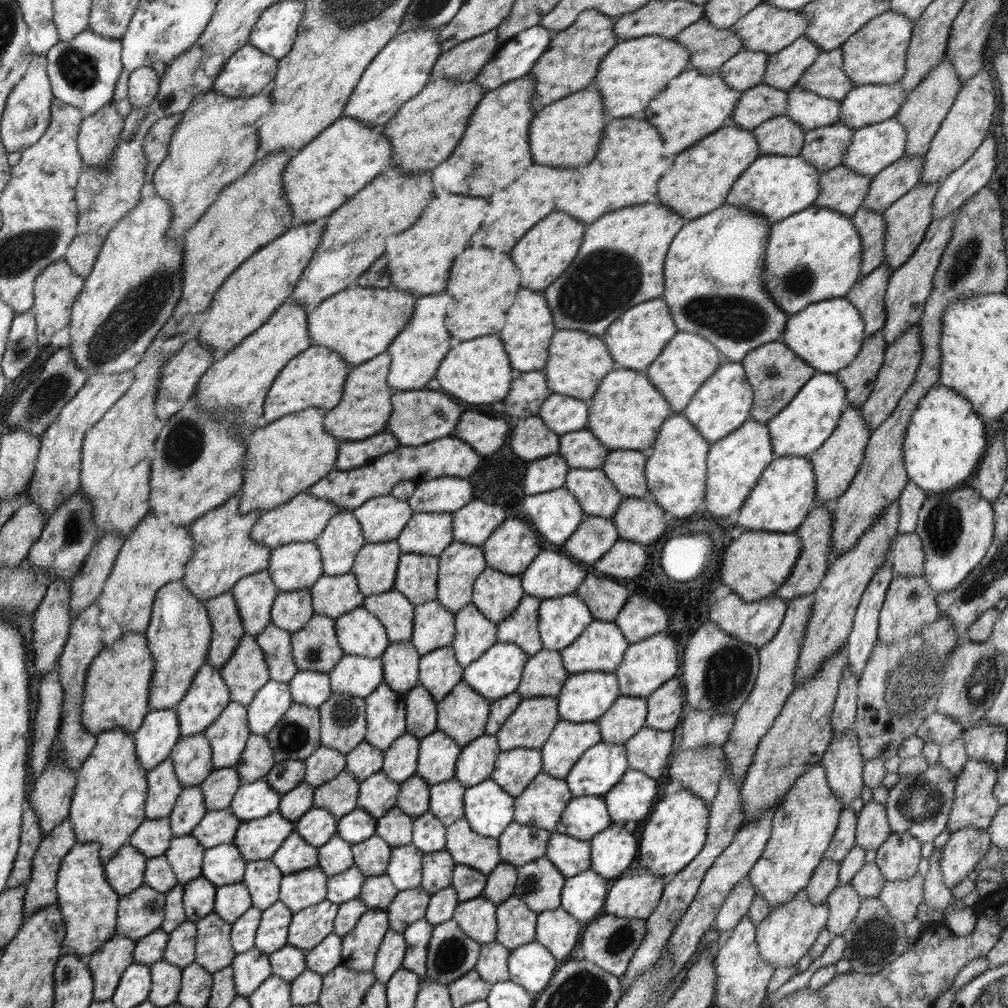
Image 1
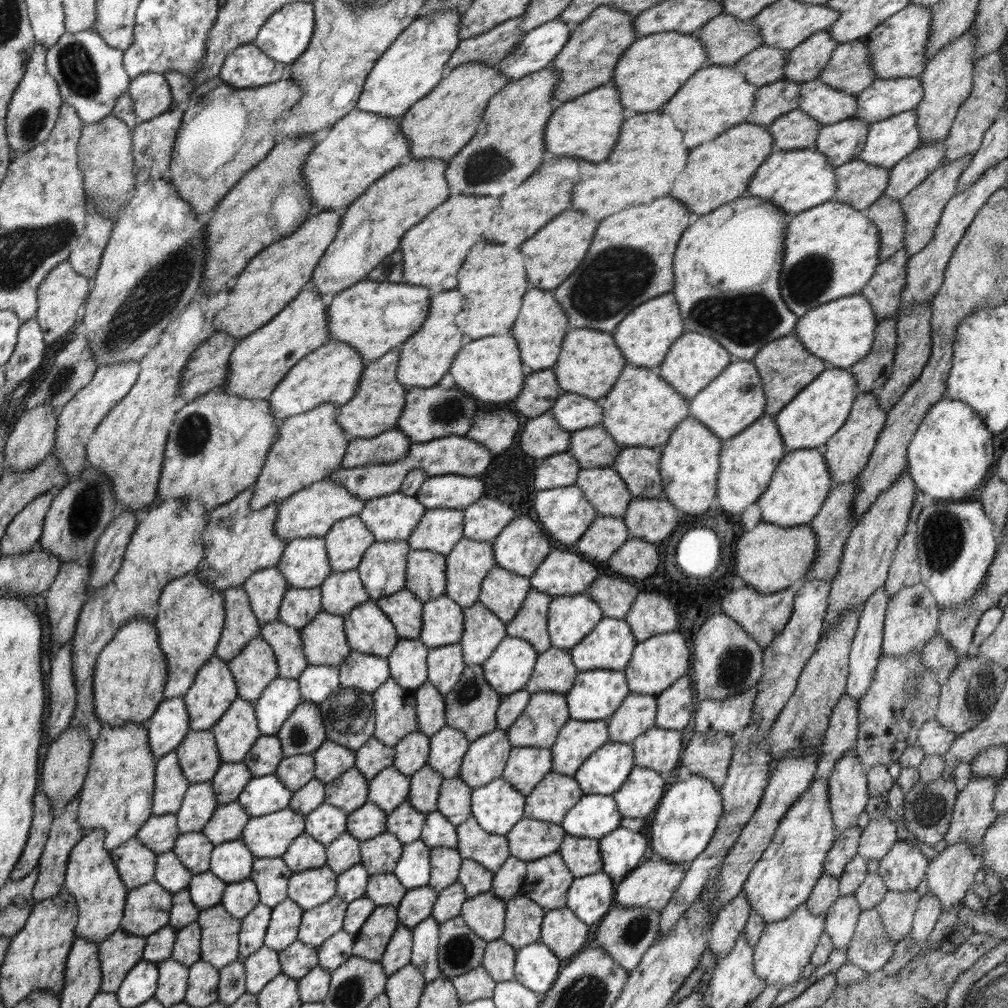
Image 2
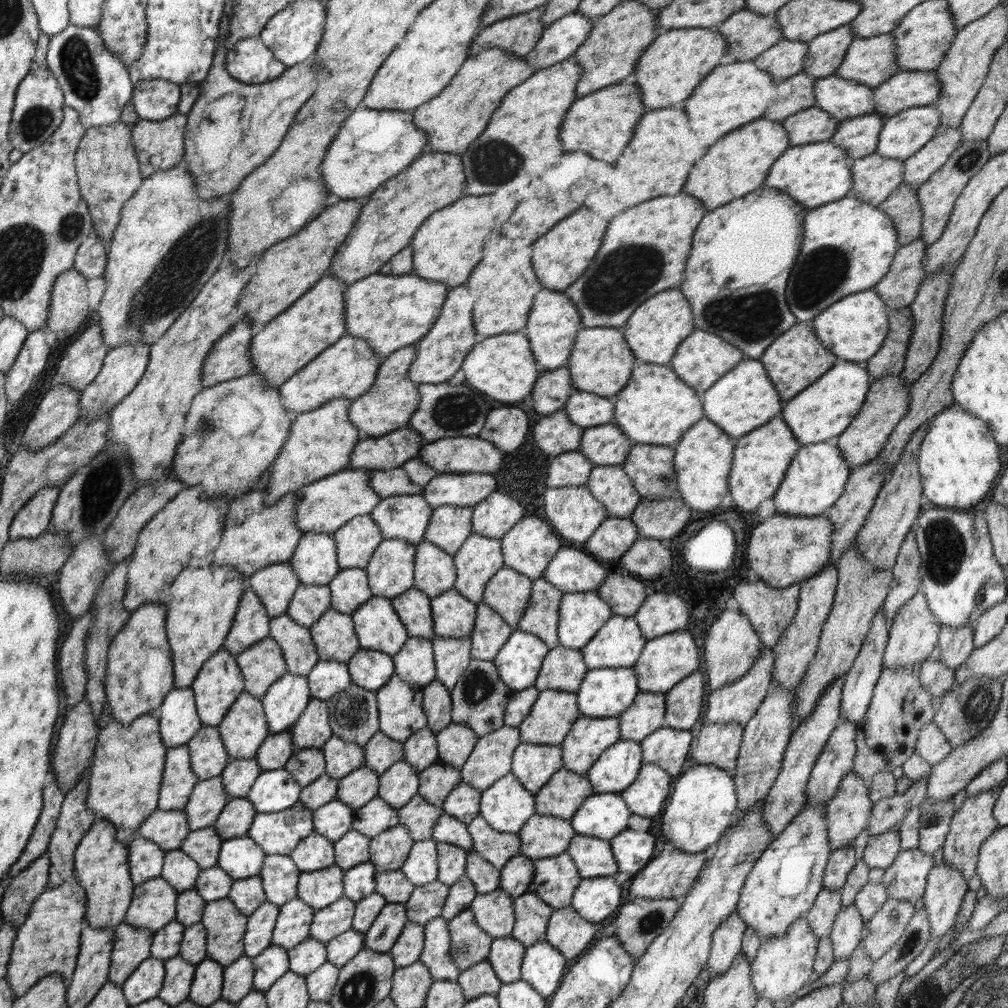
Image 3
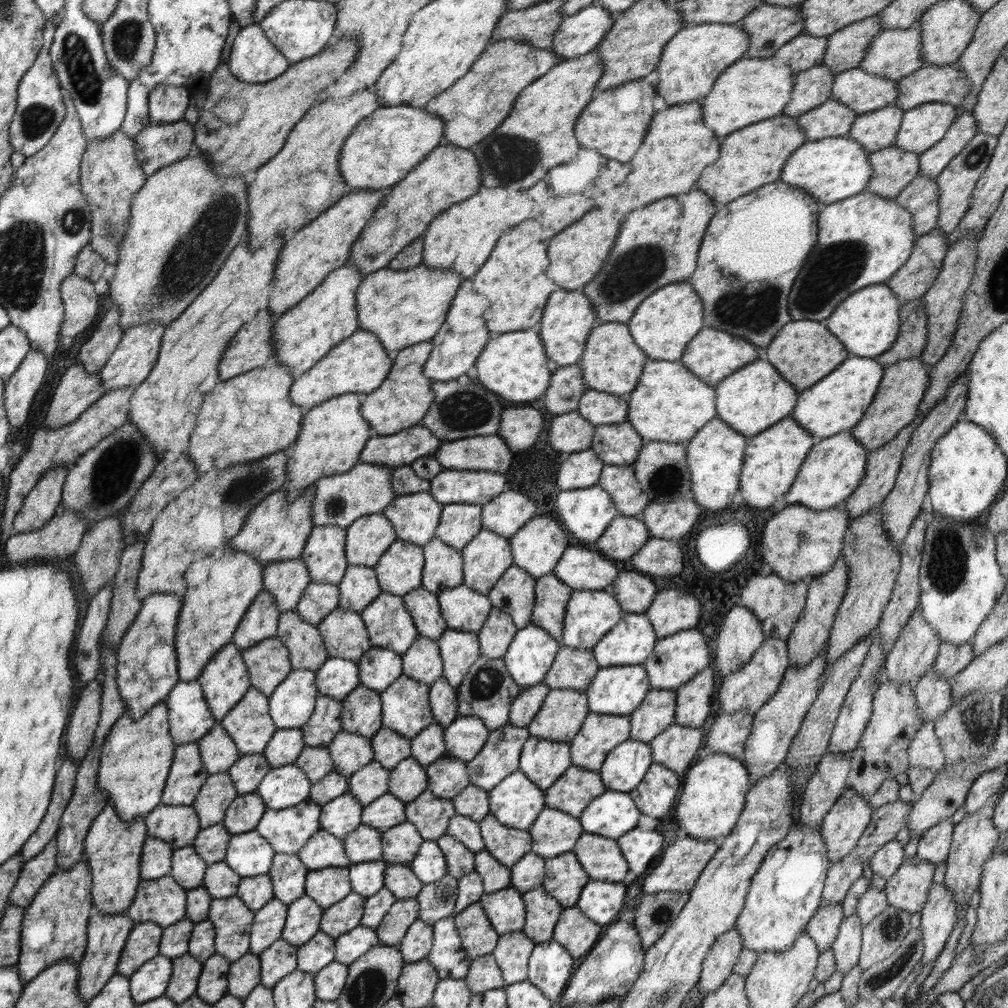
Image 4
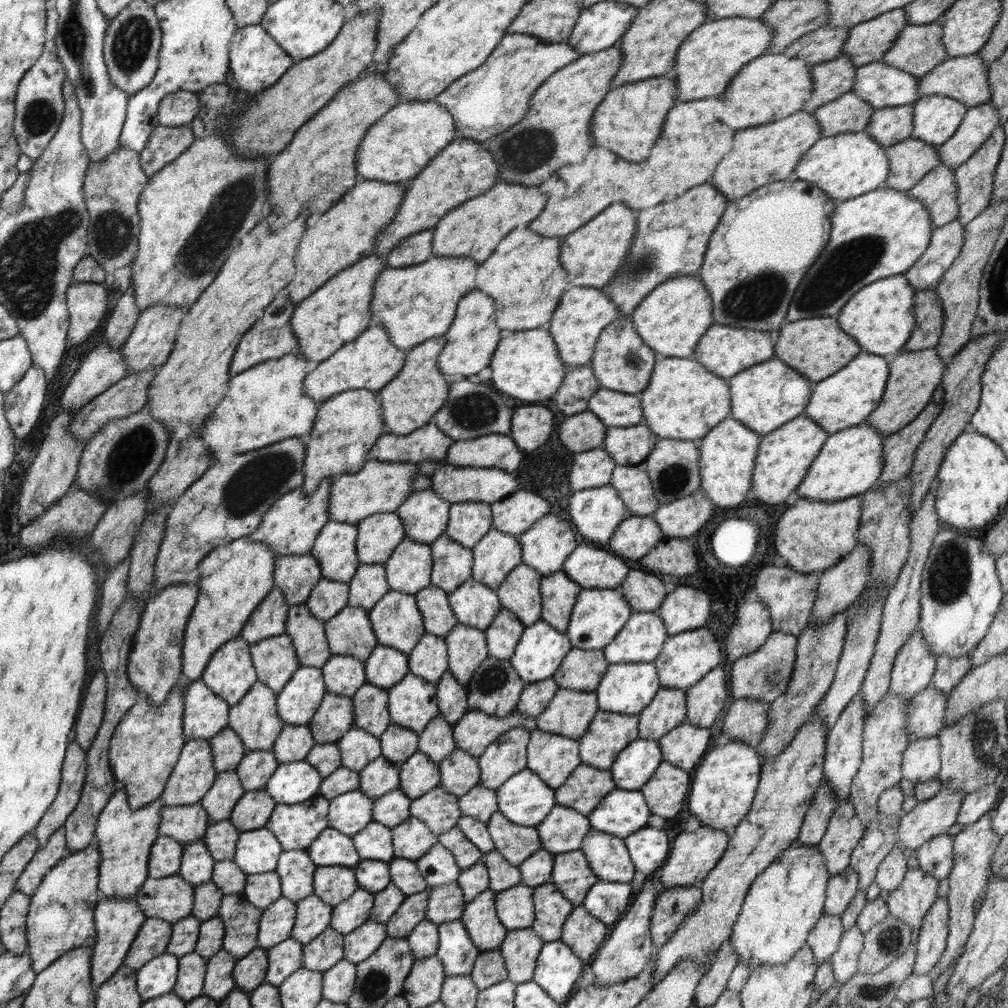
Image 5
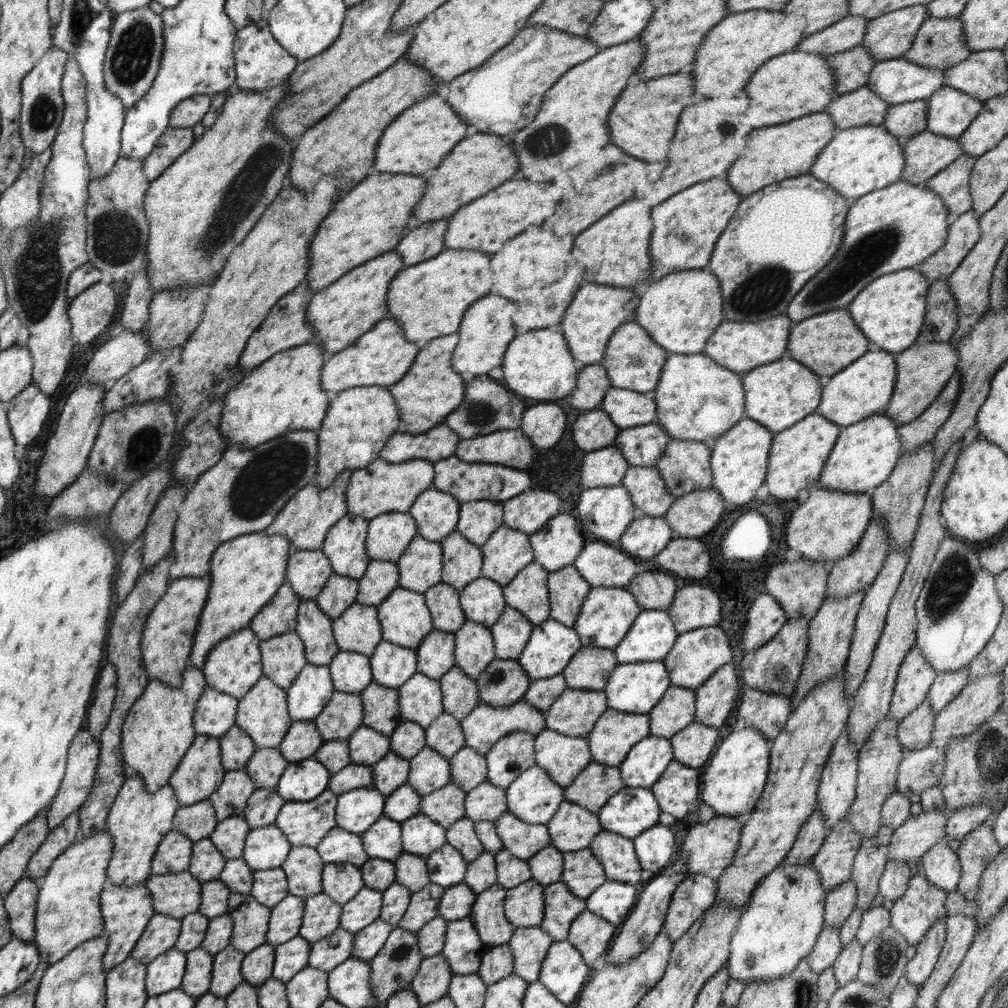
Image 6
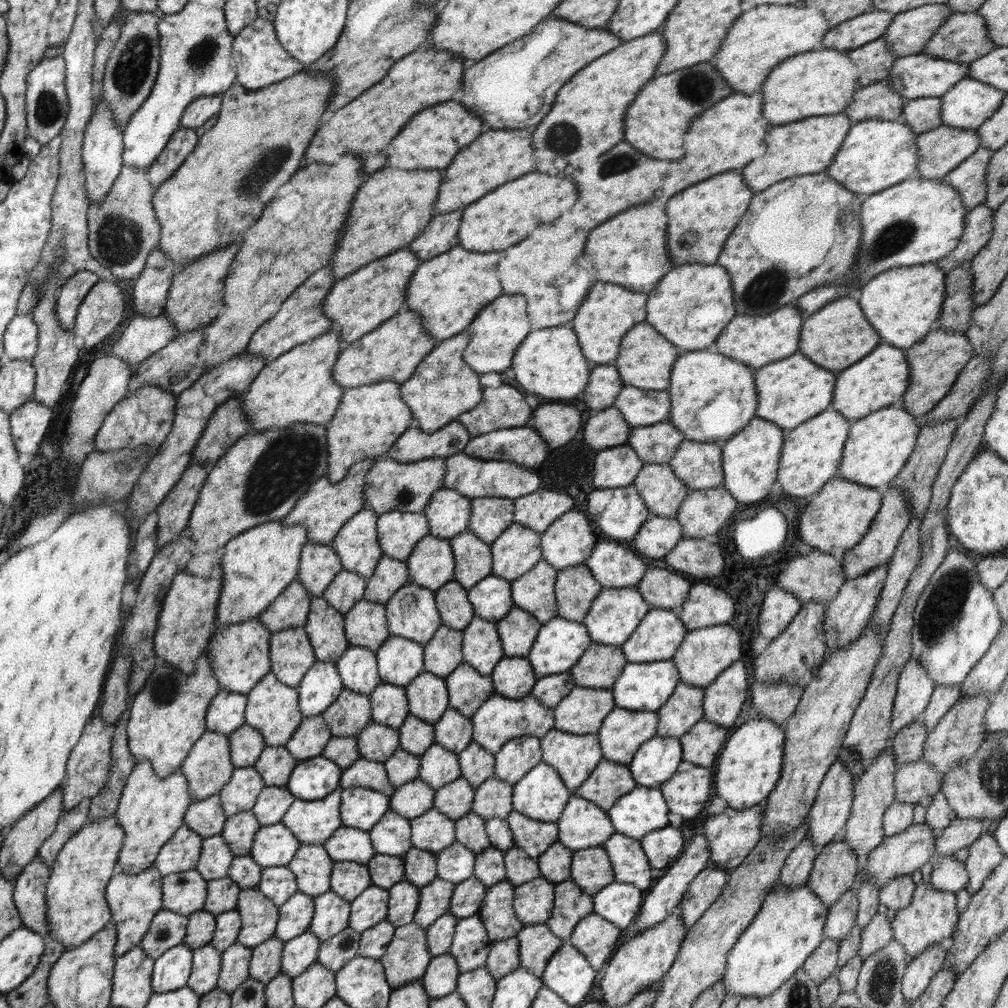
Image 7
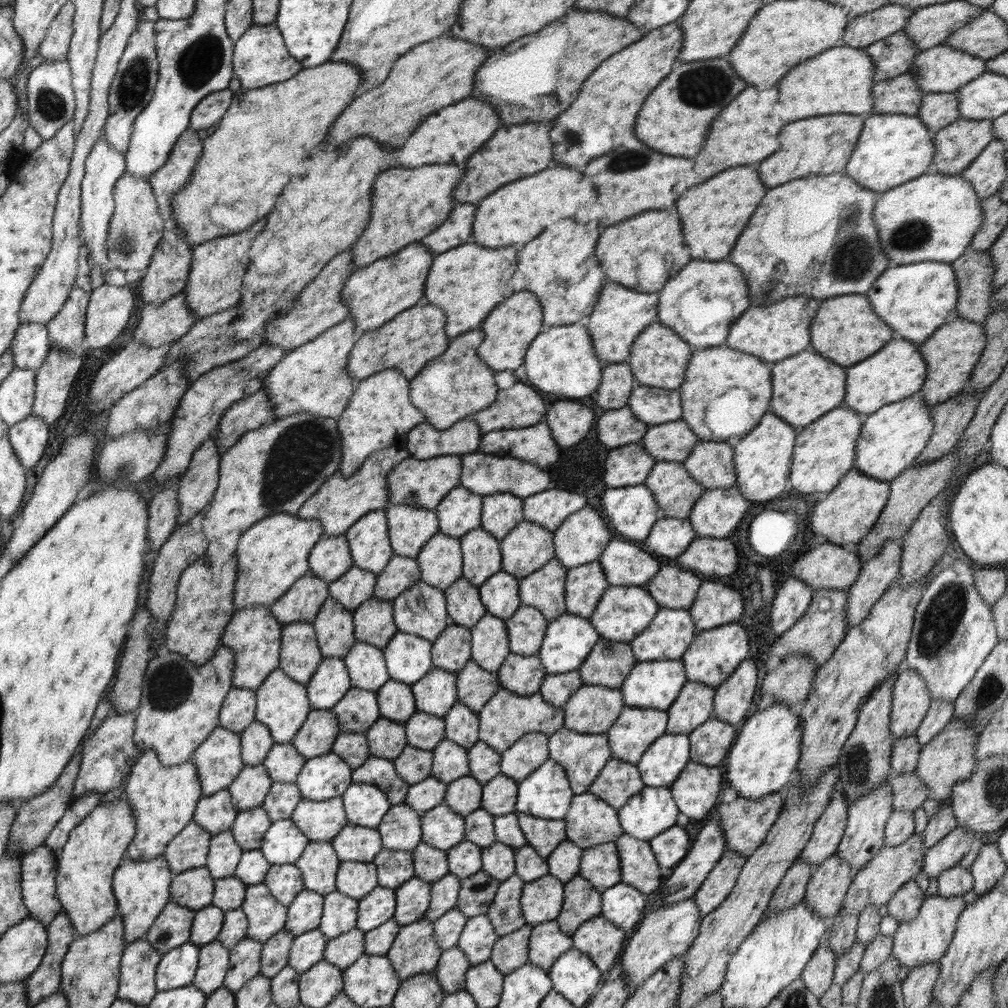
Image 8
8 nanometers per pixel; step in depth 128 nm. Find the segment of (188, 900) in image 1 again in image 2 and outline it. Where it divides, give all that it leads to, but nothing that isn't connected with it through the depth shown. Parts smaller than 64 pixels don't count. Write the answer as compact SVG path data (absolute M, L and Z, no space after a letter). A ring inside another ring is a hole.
M208 870L193 875L187 889L194 905L202 911L221 902L226 886L227 882Z

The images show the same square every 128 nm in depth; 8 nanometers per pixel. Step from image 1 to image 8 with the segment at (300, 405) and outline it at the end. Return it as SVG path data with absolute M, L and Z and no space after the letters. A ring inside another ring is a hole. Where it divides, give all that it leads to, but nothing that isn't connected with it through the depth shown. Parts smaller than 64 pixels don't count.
M420 302L357 339L346 367L349 367L350 375L358 382L390 368L398 369L410 381L424 368L426 362L444 354L449 342L444 309L428 302Z

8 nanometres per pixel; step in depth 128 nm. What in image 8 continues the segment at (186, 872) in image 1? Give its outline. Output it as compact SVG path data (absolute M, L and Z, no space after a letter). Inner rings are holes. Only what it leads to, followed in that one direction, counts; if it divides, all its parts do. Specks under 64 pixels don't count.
M255 806L245 811L239 811L236 817L230 831L238 845L244 851L260 849L266 831L273 824L264 807Z

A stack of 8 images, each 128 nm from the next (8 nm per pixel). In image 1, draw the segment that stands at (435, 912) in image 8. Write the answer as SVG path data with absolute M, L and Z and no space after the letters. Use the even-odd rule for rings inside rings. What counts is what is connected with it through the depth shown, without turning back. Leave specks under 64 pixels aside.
M368 909L356 922L354 930L342 936L341 964L356 971L372 971L378 948L388 930L391 928L387 911Z

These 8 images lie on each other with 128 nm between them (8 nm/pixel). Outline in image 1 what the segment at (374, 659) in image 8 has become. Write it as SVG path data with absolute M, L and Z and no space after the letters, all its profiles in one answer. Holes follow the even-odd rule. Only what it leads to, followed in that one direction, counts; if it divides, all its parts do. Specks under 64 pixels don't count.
M298 671L288 683L292 702L318 708L333 694L329 673Z

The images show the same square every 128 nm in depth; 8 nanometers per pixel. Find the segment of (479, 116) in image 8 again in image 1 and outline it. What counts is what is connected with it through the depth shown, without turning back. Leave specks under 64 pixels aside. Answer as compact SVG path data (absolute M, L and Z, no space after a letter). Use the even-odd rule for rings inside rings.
M352 117L337 118L308 145L293 152L282 172L285 198L291 205L292 226L321 221L351 200L382 168L392 166L392 144L382 127L365 126Z

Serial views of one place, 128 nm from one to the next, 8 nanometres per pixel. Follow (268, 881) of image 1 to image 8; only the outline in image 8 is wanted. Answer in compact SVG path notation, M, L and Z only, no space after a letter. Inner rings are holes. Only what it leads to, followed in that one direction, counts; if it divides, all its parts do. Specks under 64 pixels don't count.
M310 841L294 865L302 871L304 888L326 895L336 891L340 863L331 841Z

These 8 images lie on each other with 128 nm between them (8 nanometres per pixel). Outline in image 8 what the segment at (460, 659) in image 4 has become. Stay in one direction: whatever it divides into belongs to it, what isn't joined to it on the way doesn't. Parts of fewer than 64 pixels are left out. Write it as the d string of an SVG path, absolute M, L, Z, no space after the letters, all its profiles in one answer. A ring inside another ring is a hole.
M487 613L470 630L472 635L472 660L486 671L497 671L511 653L508 630L504 619Z

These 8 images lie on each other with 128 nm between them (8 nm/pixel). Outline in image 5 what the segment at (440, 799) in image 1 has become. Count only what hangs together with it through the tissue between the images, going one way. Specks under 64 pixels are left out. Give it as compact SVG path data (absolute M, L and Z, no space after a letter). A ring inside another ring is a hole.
M476 783L476 786L472 786L466 794L459 797L458 804L464 816L471 816L486 824L490 821L490 816L498 811L496 791L480 783Z

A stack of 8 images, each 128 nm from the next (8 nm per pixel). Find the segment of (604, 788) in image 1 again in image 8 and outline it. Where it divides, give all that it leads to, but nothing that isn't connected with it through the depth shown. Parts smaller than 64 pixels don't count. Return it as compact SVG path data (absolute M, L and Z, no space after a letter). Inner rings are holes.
M665 733L650 744L637 765L645 786L669 787L690 761L688 735Z

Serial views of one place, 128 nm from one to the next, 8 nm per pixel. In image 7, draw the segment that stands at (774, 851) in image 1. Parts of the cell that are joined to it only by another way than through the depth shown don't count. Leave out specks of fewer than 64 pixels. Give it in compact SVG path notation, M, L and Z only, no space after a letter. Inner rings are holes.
M777 883L768 890L764 900L754 920L727 954L726 970L722 977L727 994L744 998L770 996L802 968L806 958L824 940L827 908L807 884L796 890L782 890Z

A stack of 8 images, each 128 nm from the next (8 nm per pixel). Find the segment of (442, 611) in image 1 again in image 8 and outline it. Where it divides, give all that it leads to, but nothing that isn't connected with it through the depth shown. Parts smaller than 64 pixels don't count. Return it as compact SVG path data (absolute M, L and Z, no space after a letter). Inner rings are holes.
M508 572L490 576L479 590L480 601L487 613L497 618L511 618L522 605L519 579Z

